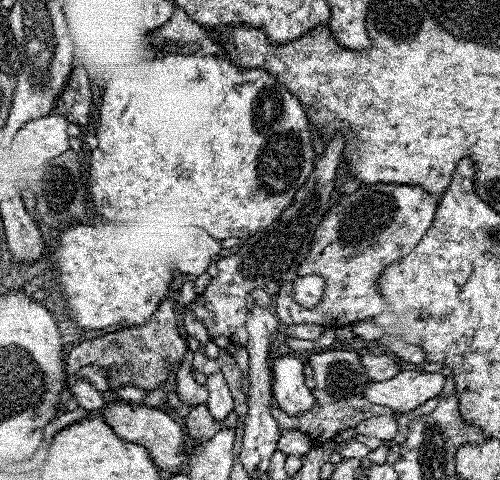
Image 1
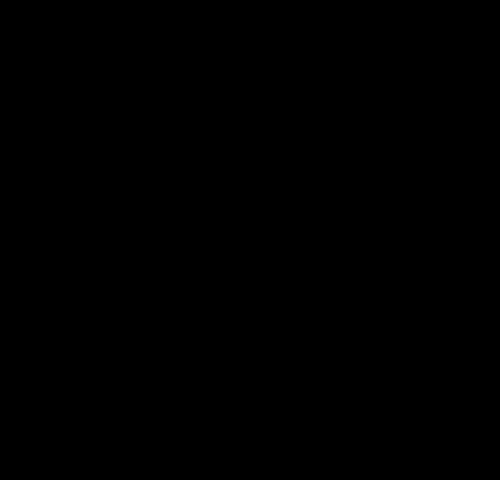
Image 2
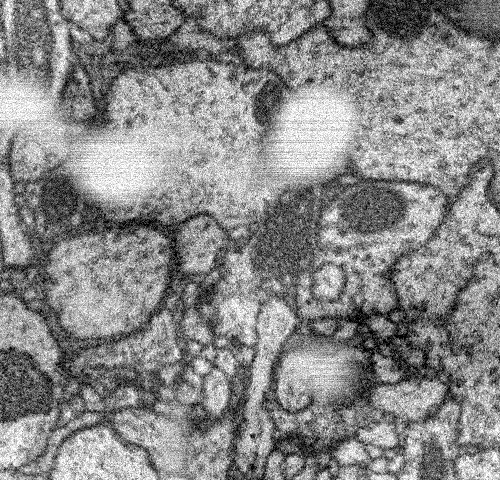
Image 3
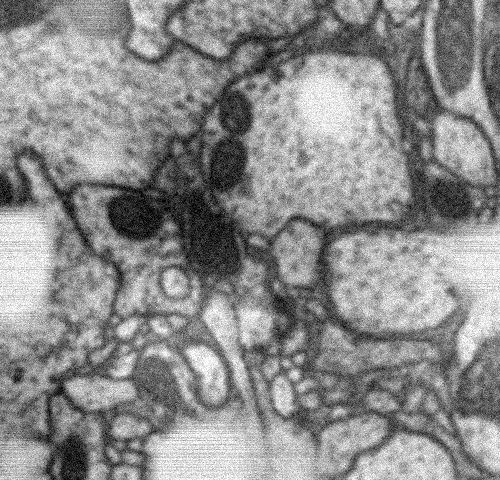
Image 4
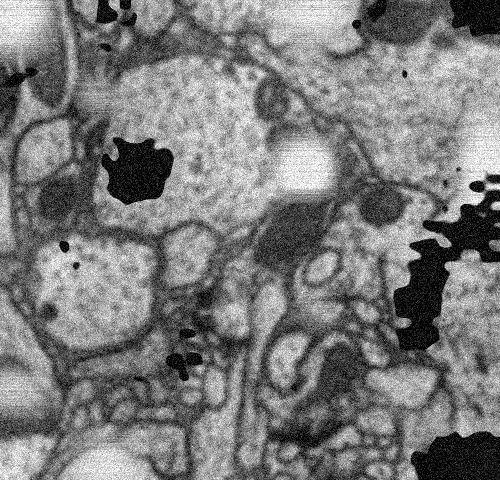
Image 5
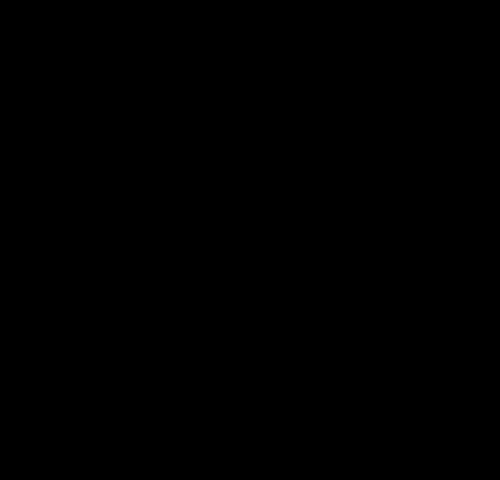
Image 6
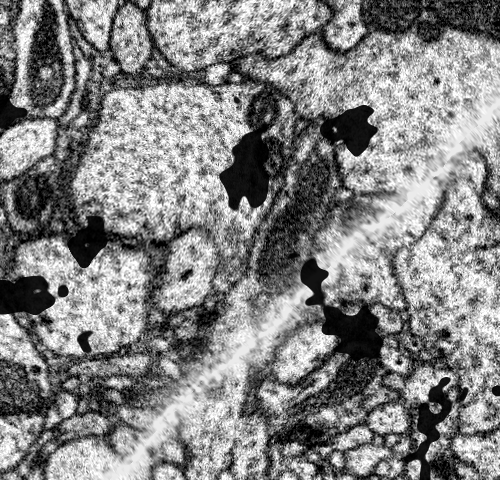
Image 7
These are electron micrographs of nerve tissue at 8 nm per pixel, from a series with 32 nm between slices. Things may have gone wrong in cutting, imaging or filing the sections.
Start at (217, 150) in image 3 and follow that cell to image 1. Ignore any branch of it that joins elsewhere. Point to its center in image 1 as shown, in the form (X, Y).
(173, 155)

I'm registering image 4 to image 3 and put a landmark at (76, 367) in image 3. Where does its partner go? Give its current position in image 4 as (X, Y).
(435, 360)

